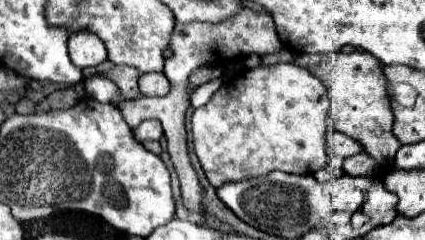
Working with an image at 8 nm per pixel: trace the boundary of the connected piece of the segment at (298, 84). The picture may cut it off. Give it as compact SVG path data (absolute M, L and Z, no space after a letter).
M275 63L255 67L241 77L235 77L223 85L207 105L195 109L193 113L193 145L201 161L201 167L213 187L221 187L227 181L243 181L271 171L285 173L315 173L327 167L327 113L331 101L327 89L319 77L315 77L307 67L295 63Z

